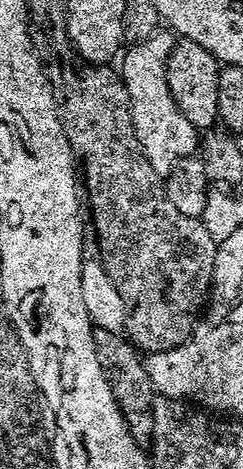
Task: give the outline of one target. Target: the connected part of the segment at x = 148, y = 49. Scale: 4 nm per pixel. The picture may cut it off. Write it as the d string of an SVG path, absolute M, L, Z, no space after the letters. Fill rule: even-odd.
M157 31L153 35L149 35L149 39L134 42L130 46L131 50L127 54L125 54L126 52L122 54L122 57L124 56L123 69L121 68L121 80L127 89L127 98L131 104L131 126L137 135L137 143L141 147L143 157L149 159L149 163L160 175L170 173L172 167L182 157L192 156L199 148L201 136L200 130L195 129L193 123L189 123L189 119L185 119L185 115L177 107L177 103L173 103L173 95L167 86L167 60L177 37L174 32L163 32Z

